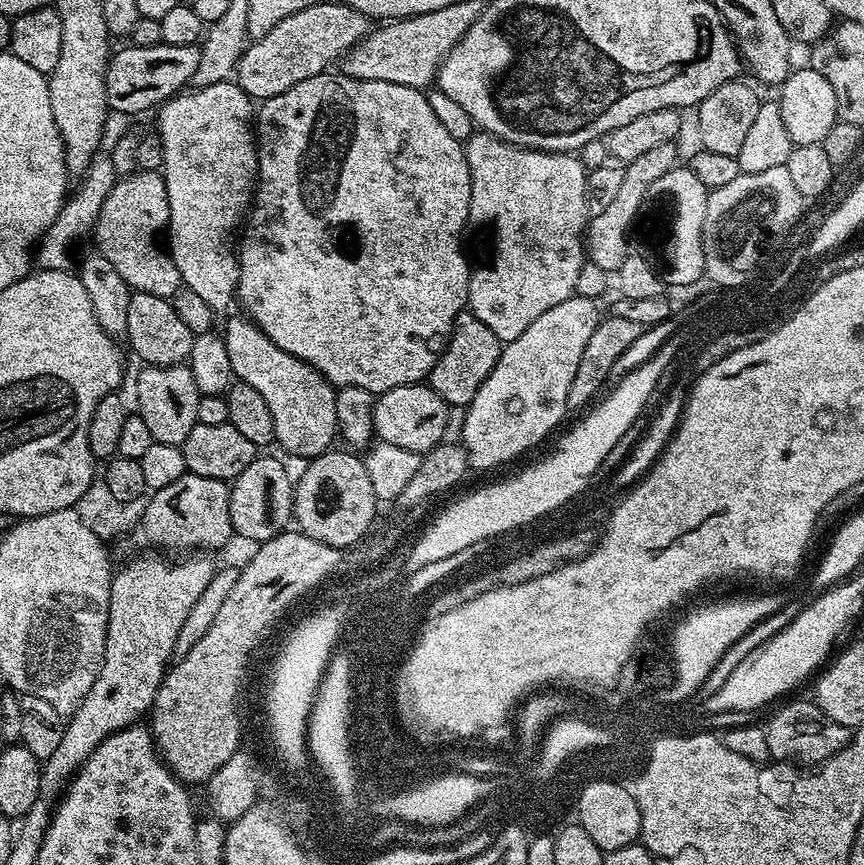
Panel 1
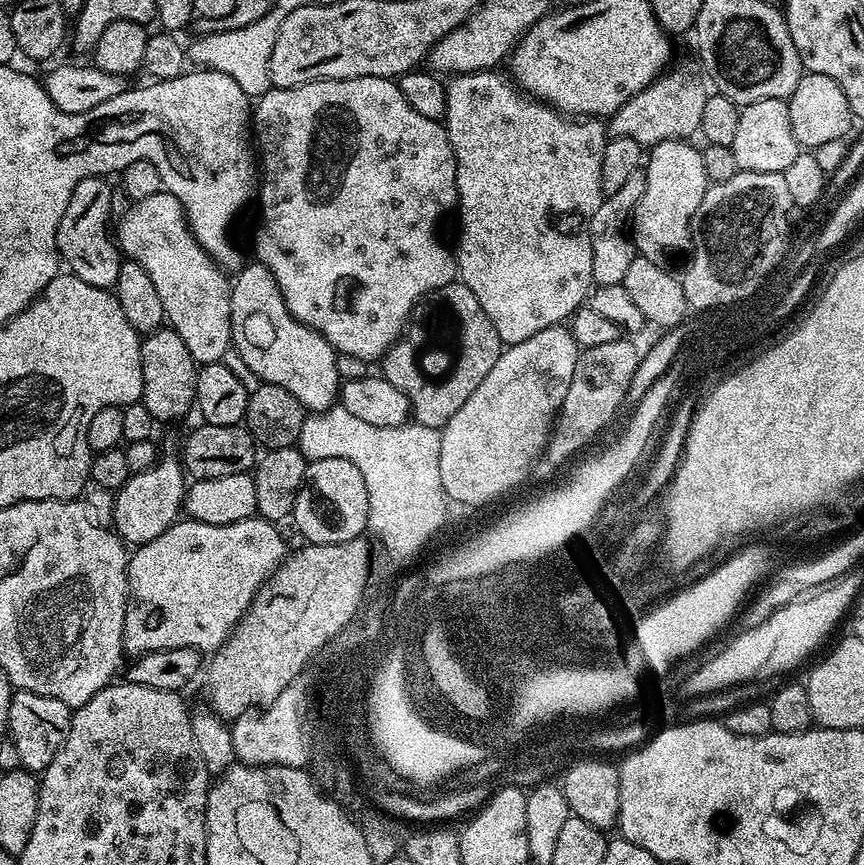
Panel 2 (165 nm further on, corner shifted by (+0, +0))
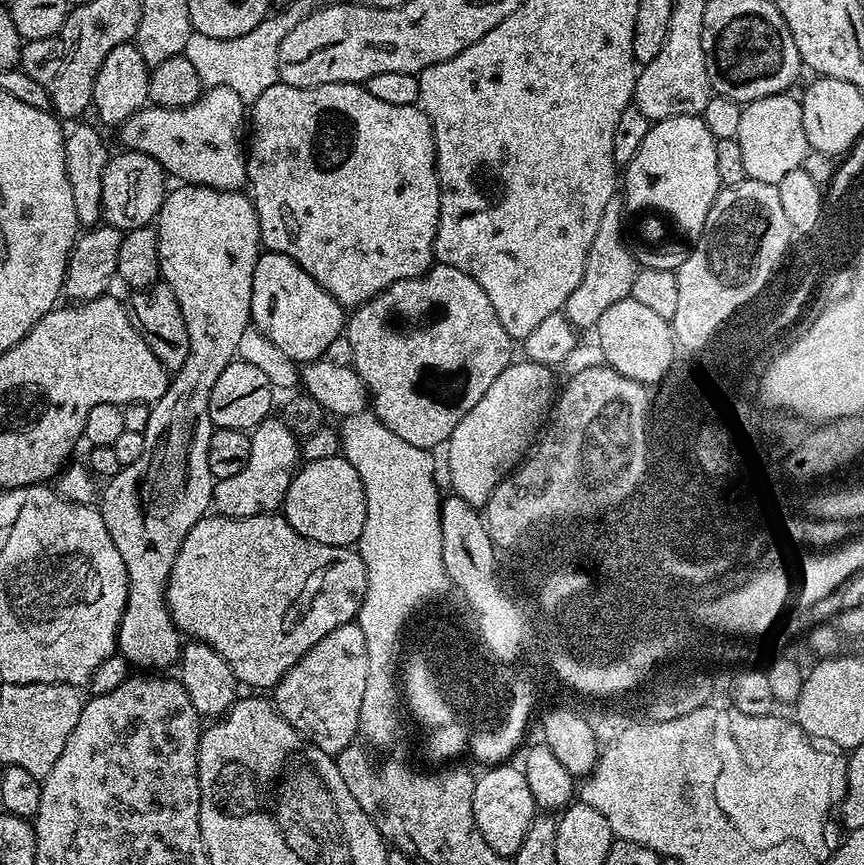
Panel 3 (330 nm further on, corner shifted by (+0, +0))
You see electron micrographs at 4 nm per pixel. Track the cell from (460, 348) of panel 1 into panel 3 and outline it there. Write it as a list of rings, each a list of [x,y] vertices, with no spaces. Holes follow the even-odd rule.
[[[439,262],[433,263],[424,275],[394,282],[365,304],[359,305],[353,312],[356,313],[353,316],[351,313],[346,320],[346,335],[354,350],[351,367],[356,369],[356,373],[368,387],[371,411],[382,422],[382,426],[386,426],[386,430],[394,430],[394,434],[398,434],[398,438],[410,442],[410,446],[436,450],[439,444],[440,447],[447,445],[448,439],[454,434],[454,426],[458,426],[458,422],[462,422],[462,418],[466,418],[466,414],[470,414],[470,410],[474,410],[474,406],[478,406],[482,394],[486,394],[486,390],[490,390],[490,382],[494,382],[494,378],[498,378],[498,374],[502,374],[502,370],[506,370],[514,360],[514,355],[512,356],[514,341],[511,336],[506,334],[506,330],[502,330],[502,322],[498,322],[498,314],[494,314],[494,306],[490,306],[490,298],[486,298],[486,290],[482,290],[482,286],[478,286],[478,282],[474,282],[474,278],[470,278],[470,274],[462,274],[462,270],[454,270],[454,266],[446,266]],[[455,324],[460,324],[460,348],[456,344],[447,344],[444,341],[455,338]]]

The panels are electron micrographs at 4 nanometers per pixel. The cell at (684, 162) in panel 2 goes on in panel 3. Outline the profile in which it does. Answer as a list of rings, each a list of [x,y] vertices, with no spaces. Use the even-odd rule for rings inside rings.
[[[703,115],[675,116],[653,123],[650,134],[642,146],[638,146],[638,154],[626,165],[622,172],[622,195],[624,204],[660,204],[660,208],[668,208],[688,232],[697,232],[699,236],[706,226],[706,214],[710,214],[710,206],[714,206],[714,198],[722,187],[718,178],[718,165],[714,146],[716,137],[710,134]]]

